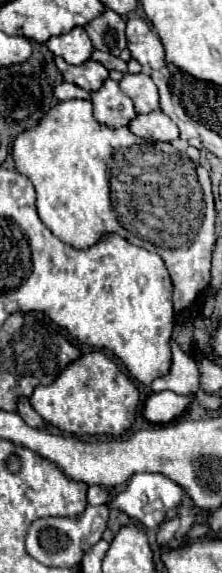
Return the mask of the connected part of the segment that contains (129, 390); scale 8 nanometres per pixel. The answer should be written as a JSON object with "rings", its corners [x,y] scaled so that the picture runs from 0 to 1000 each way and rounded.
{"rings":[[[405,613],[315,634],[234,672],[171,672],[135,693],[144,710],[261,752],[315,759],[550,759],[604,738],[622,679],[459,613]]]}

